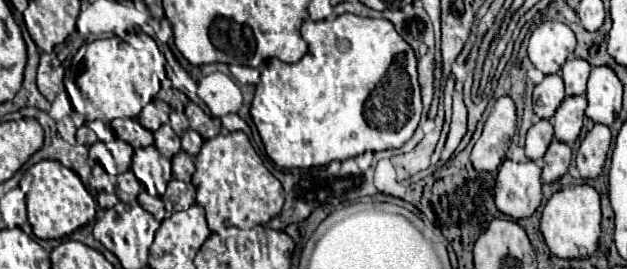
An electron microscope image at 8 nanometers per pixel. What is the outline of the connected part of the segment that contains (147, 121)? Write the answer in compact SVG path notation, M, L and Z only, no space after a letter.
M151 100L143 110L141 114L137 116L137 120L141 122L141 126L145 126L147 130L155 132L159 126L167 124L169 122L169 104L163 102L163 100Z

